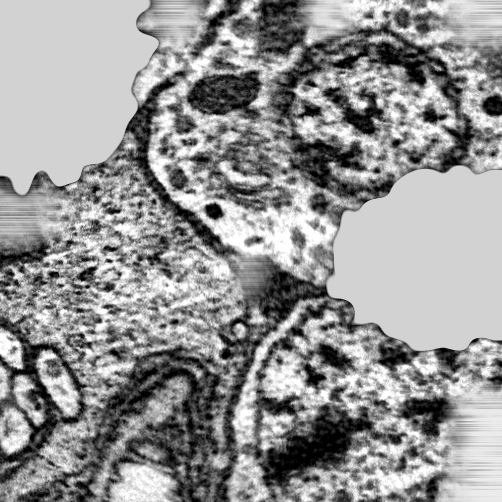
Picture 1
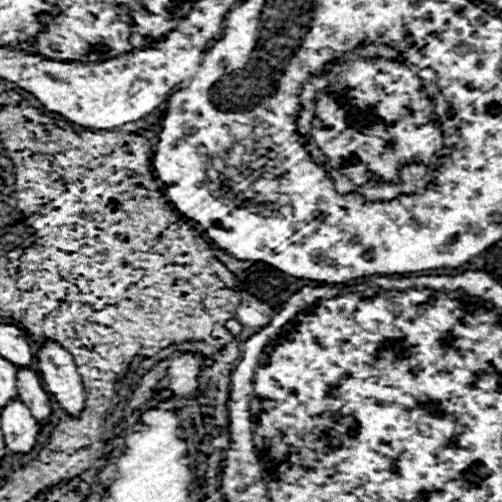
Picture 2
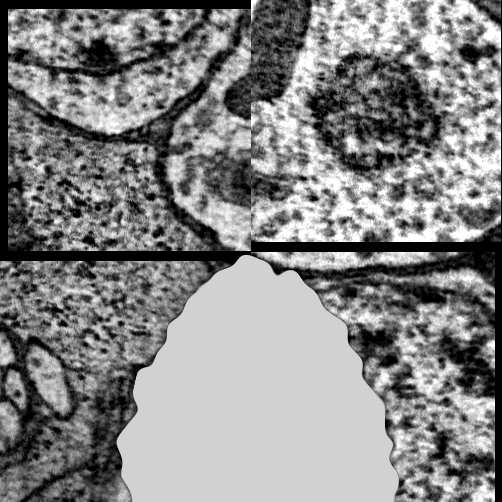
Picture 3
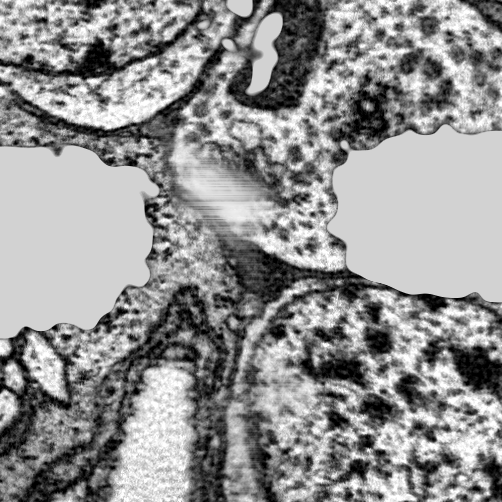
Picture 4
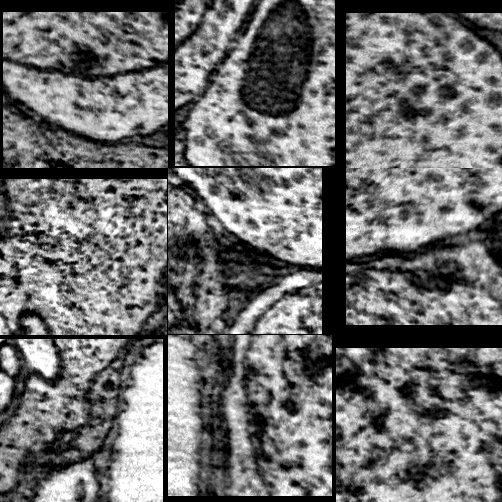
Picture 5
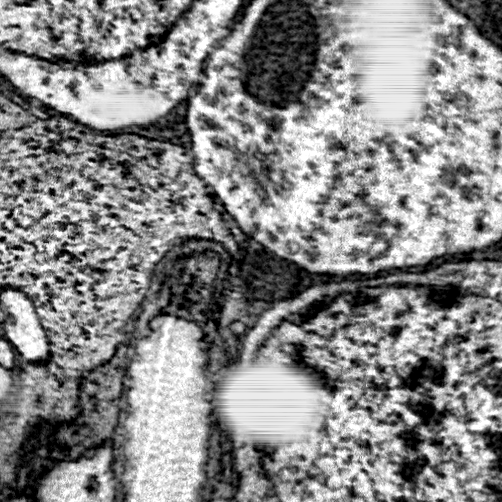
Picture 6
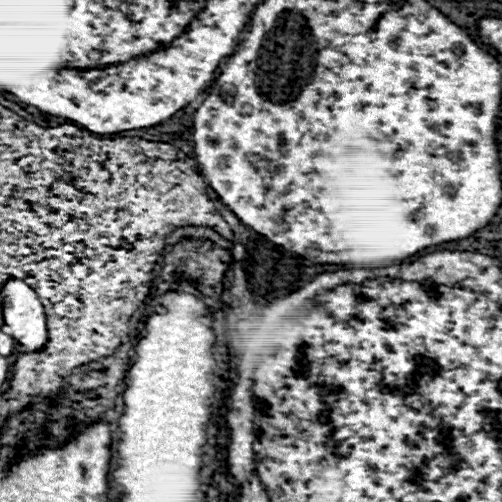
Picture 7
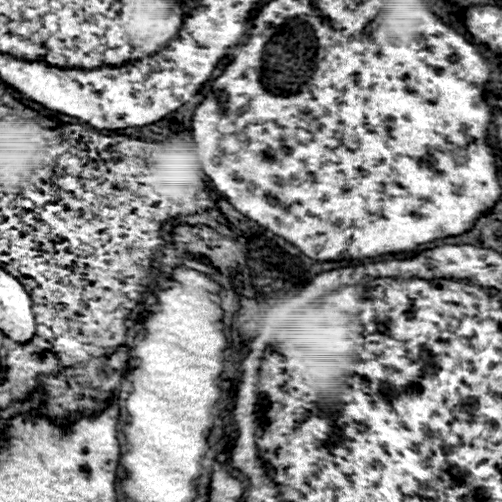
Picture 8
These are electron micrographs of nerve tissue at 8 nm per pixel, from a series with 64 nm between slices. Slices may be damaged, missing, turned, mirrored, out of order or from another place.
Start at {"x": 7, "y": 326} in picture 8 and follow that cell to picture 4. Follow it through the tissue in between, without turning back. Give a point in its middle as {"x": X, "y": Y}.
{"x": 43, "y": 366}

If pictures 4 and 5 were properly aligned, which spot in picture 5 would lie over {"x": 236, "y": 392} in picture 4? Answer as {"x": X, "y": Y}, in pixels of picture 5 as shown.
{"x": 233, "y": 384}

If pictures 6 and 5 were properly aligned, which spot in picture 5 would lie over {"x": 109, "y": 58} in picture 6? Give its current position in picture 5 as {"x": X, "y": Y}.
{"x": 109, "y": 74}

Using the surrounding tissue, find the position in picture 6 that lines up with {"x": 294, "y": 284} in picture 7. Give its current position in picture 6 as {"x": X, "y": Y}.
{"x": 292, "y": 289}

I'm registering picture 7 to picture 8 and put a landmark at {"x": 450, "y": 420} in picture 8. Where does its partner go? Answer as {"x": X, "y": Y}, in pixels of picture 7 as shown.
{"x": 447, "y": 410}

